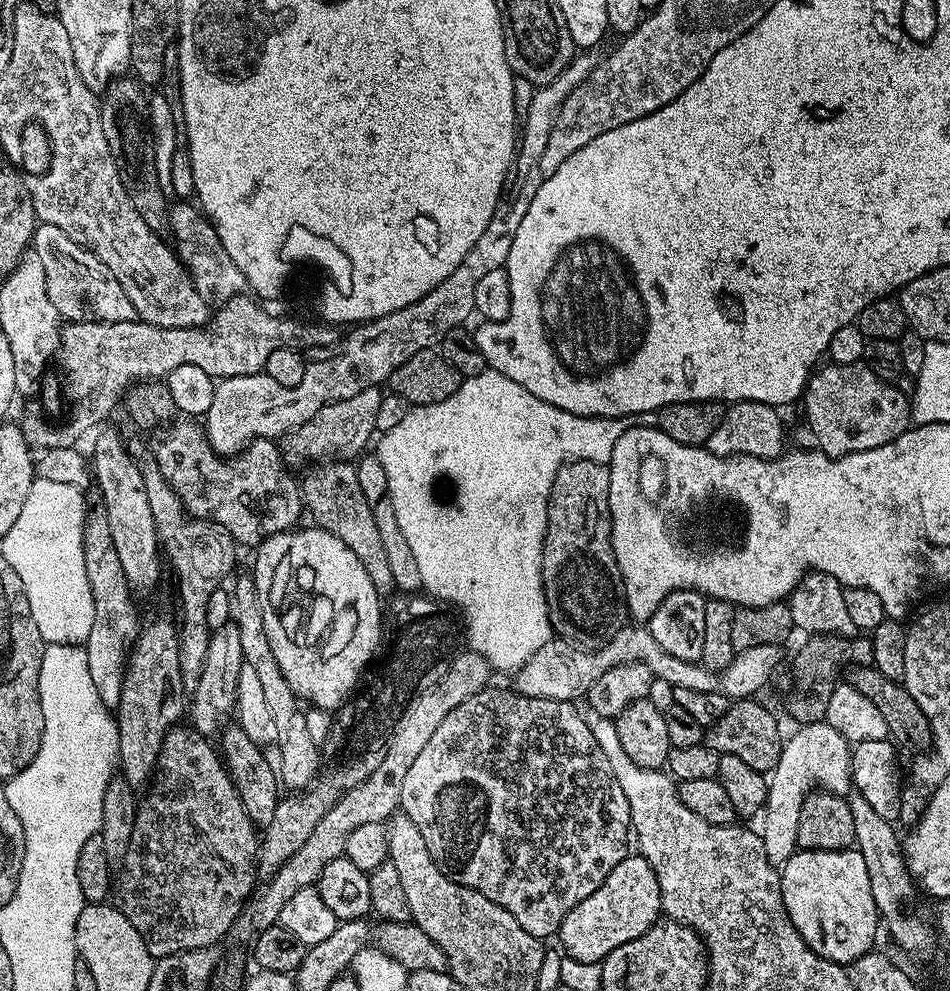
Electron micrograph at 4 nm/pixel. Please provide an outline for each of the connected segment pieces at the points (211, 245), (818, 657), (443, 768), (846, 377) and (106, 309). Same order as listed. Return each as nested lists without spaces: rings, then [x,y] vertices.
[[[176,202],[169,207],[168,228],[172,232],[171,243],[174,251],[191,276],[192,285],[196,287],[201,298],[209,302],[223,302],[241,295],[242,277],[234,262],[230,262],[211,220],[195,203],[188,203],[192,202]]]
[[[812,634],[796,652],[792,660],[792,676],[796,679],[796,689],[788,700],[788,712],[796,719],[797,725],[818,724],[824,720],[826,706],[830,706],[830,694],[841,679],[843,664],[858,668],[871,668],[874,662],[874,646],[867,635],[821,636]]]
[[[489,686],[483,688],[474,698],[466,698],[462,706],[450,710],[446,718],[442,721],[442,726],[438,726],[438,731],[432,735],[430,742],[426,742],[426,747],[422,749],[422,754],[410,766],[406,773],[406,783],[402,786],[402,798],[400,808],[418,826],[418,831],[422,833],[422,838],[426,838],[426,850],[434,858],[434,862],[446,875],[454,882],[466,886],[470,890],[478,890],[490,898],[490,902],[498,902],[514,918],[518,918],[518,926],[530,934],[541,938],[555,937],[559,933],[562,922],[570,910],[574,910],[572,905],[572,848],[576,848],[576,854],[580,856],[582,864],[586,864],[588,870],[592,870],[592,880],[586,880],[594,890],[606,882],[610,870],[618,866],[627,855],[626,842],[630,840],[632,832],[632,819],[630,818],[630,802],[626,802],[626,794],[622,794],[622,786],[618,786],[618,778],[614,778],[614,770],[610,770],[610,758],[602,754],[602,746],[594,738],[590,730],[585,713],[576,709],[577,705],[570,700],[551,700],[550,698],[530,698],[522,696],[515,690],[503,692],[500,688]]]
[[[828,362],[813,371],[808,377],[802,405],[808,411],[808,424],[816,439],[815,447],[825,456],[835,458],[851,452],[874,450],[874,446],[886,446],[886,442],[894,442],[894,438],[908,431],[912,419],[909,397],[903,396],[896,387],[895,383],[878,379],[874,370],[870,370],[863,362]]]
[[[37,223],[30,248],[38,254],[45,270],[46,290],[57,314],[65,321],[126,322],[137,319],[130,298],[101,260],[92,252],[75,244],[58,226]]]

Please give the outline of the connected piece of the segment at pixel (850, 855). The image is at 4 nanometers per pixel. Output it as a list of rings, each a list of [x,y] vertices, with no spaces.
[[[855,847],[846,850],[797,850],[779,869],[782,902],[790,922],[802,934],[806,946],[822,958],[832,960],[841,966],[853,964],[862,954],[873,951],[876,927],[881,927],[880,913],[876,911],[874,894],[870,894],[870,874],[866,874],[866,858]]]

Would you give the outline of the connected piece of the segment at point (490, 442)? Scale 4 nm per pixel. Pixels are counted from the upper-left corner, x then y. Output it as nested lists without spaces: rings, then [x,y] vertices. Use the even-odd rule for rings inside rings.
[[[485,370],[476,376],[470,376],[460,381],[460,388],[450,398],[442,402],[434,402],[423,406],[409,407],[408,413],[389,432],[379,437],[374,448],[374,455],[382,462],[382,470],[386,470],[386,482],[390,482],[390,498],[394,502],[394,518],[398,518],[398,527],[402,529],[406,543],[414,558],[418,558],[422,570],[423,591],[427,595],[449,605],[455,606],[462,613],[462,620],[468,623],[466,628],[466,640],[470,643],[471,651],[482,654],[492,665],[497,673],[519,672],[526,661],[532,657],[548,640],[553,639],[552,624],[548,620],[548,607],[544,597],[544,583],[542,582],[542,554],[544,553],[544,531],[548,521],[548,499],[554,486],[554,478],[558,470],[565,462],[579,458],[598,462],[602,458],[602,464],[608,464],[610,453],[606,451],[604,440],[594,444],[590,434],[582,434],[582,422],[587,422],[587,416],[575,416],[566,410],[558,410],[558,406],[550,406],[550,402],[542,402],[542,398],[534,398],[518,382],[506,378],[502,374],[491,370]]]

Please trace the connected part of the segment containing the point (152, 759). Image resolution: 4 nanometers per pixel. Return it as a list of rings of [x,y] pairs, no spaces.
[[[168,620],[145,623],[128,653],[122,698],[114,709],[120,751],[118,768],[129,788],[144,790],[149,787],[162,742],[168,731],[181,723],[180,715],[183,712],[185,715],[186,693],[180,669],[177,625]]]

